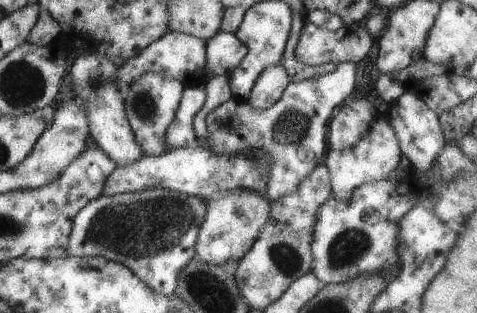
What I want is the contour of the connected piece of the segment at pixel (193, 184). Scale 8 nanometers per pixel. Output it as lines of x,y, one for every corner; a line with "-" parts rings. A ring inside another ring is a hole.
229,75
215,76
205,83
206,100
194,117
197,131
193,145
167,150
160,156
143,156
139,161
126,166
116,166
107,177
101,194
120,194
136,192
147,188
165,188
185,195
197,196
207,200
222,193
237,190
253,190
265,195
272,161
265,148
248,149
246,154
218,154
210,150
206,138
208,127
206,117
216,107
234,97
230,88

